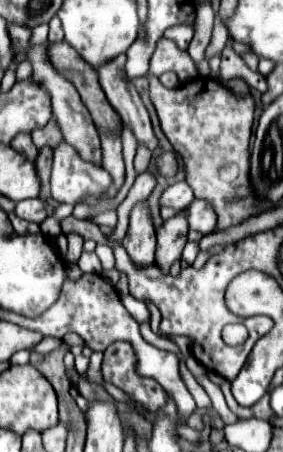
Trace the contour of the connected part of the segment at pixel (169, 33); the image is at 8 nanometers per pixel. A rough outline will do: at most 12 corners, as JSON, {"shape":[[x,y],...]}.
{"shape":[[174,25],[164,37],[176,41],[180,49],[188,49],[194,29]]}

